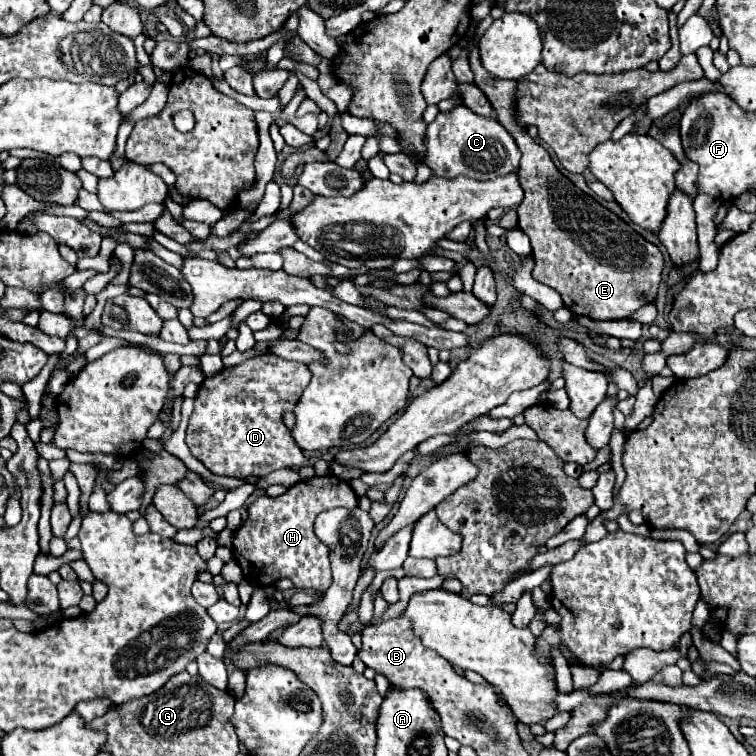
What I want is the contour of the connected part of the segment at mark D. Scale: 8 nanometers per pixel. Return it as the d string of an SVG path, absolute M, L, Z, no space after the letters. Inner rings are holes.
M274 354L222 368L200 384L198 396L194 398L194 412L186 430L190 452L212 474L232 478L262 478L280 468L302 466L308 458L294 444L282 422L282 412L294 410L311 377L306 364L276 358Z

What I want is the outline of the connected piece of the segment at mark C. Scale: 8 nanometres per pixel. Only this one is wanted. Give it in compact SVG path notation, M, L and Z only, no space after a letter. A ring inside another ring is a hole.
M464 104L450 112L440 112L426 130L426 166L442 178L468 176L476 180L488 180L516 172L520 162L520 150L508 130L492 116L480 116L468 110Z

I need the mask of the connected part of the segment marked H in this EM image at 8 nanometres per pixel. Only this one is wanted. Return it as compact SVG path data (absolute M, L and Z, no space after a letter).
M314 476L308 480L300 480L298 484L290 486L282 496L270 498L262 494L248 506L248 518L234 530L232 534L232 554L234 560L240 564L244 580L248 580L254 586L274 586L282 578L290 578L296 588L308 588L308 590L318 590L324 592L332 584L332 574L330 574L330 560L328 560L328 546L320 542L314 534L314 520L318 512L330 510L330 508L348 508L354 510L358 508L358 496L352 490L352 486L336 476Z

